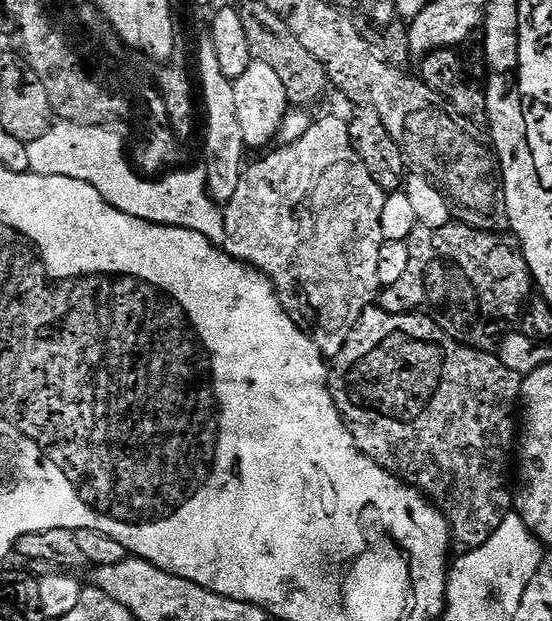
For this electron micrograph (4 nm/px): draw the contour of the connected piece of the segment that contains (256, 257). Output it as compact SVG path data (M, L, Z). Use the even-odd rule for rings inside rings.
M324 116L321 120L313 119L309 123L306 132L300 138L289 144L281 143L279 147L274 149L269 156L262 157L257 164L249 163L244 171L241 172L238 190L234 190L234 198L230 198L230 202L223 205L222 208L224 214L222 247L235 260L242 261L243 264L248 265L249 269L268 277L277 293L283 294L285 297L287 297L286 295L300 295L301 302L306 307L313 308L316 311L316 325L310 328L310 335L320 351L320 355L325 358L331 358L340 353L340 348L346 342L348 333L356 325L356 319L369 303L368 295L372 291L375 293L381 287L378 282L378 254L380 253L380 245L382 243L379 232L379 216L386 193L380 189L378 182L374 182L374 178L370 178L370 170L366 170L366 166L358 158L358 154L350 142L348 125L343 119L340 121L336 116Z

